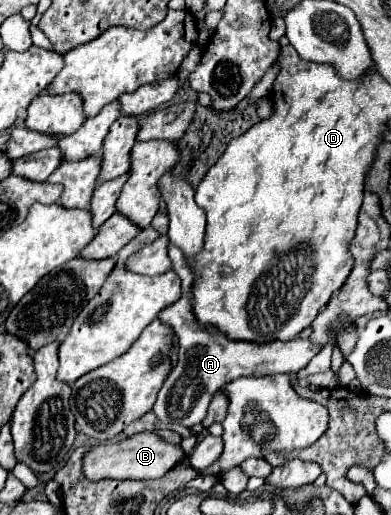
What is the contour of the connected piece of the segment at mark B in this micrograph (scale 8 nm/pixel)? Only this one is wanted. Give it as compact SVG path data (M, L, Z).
M136 433L118 443L90 445L82 459L82 471L84 471L84 477L90 481L100 481L106 477L110 479L158 479L168 469L172 469L182 457L184 457L184 451L180 447L162 441L158 435Z

